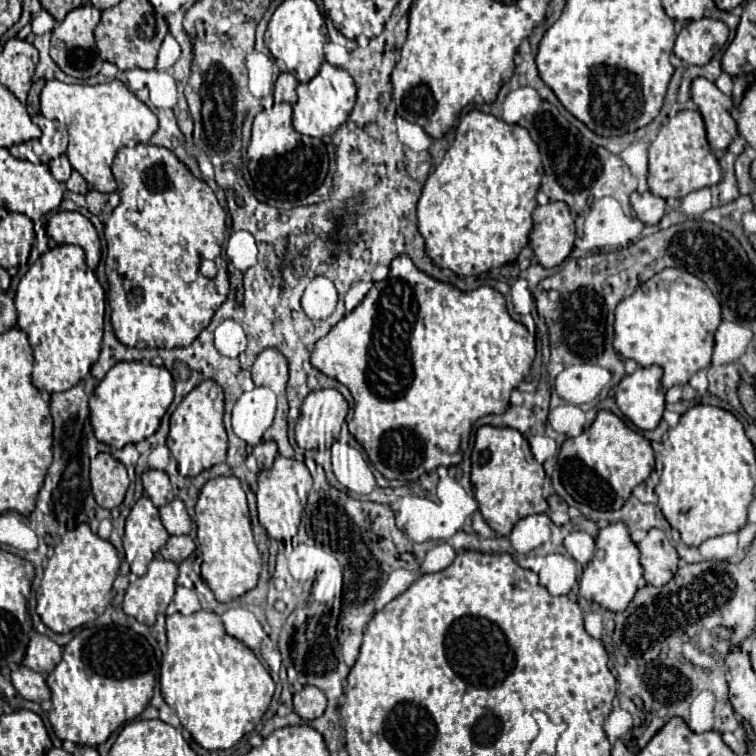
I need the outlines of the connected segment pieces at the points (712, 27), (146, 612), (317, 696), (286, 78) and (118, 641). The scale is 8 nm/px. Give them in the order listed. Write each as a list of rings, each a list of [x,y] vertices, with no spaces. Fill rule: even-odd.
[[[715,18],[687,22],[675,40],[675,56],[687,64],[705,66],[729,38],[729,28]]]
[[[155,558],[145,576],[131,578],[123,600],[123,612],[137,622],[153,626],[155,616],[165,613],[175,594],[177,564]]]
[[[305,686],[301,692],[297,692],[293,696],[293,706],[295,706],[295,714],[301,716],[303,720],[315,720],[315,718],[323,716],[327,698],[323,696],[323,692],[319,688]]]
[[[281,72],[275,82],[275,102],[295,104],[297,102],[295,86],[297,86],[297,80],[289,72]]]
[[[89,626],[83,628],[63,648],[63,658],[53,672],[47,674],[47,686],[51,688],[53,708],[49,712],[51,726],[59,740],[69,740],[81,746],[103,744],[119,726],[137,718],[151,702],[155,688],[155,664],[151,644],[137,632],[125,626]]]

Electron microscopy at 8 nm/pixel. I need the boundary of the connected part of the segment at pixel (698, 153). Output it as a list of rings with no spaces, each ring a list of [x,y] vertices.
[[[681,110],[669,118],[649,144],[649,190],[661,198],[683,198],[721,180],[721,166],[709,148],[699,110]]]

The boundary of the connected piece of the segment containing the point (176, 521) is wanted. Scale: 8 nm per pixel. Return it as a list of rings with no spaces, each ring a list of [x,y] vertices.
[[[175,498],[171,500],[167,506],[163,506],[159,510],[161,514],[161,520],[163,520],[163,526],[165,530],[171,534],[171,536],[179,536],[179,534],[189,534],[191,530],[191,520],[189,520],[189,514],[187,514],[187,508],[185,504]]]

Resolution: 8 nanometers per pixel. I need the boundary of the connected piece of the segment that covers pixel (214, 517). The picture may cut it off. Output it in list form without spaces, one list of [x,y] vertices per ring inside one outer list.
[[[235,476],[211,478],[195,504],[197,540],[201,544],[201,578],[219,602],[229,602],[255,588],[261,572],[261,554],[253,542],[253,530],[245,492]]]

